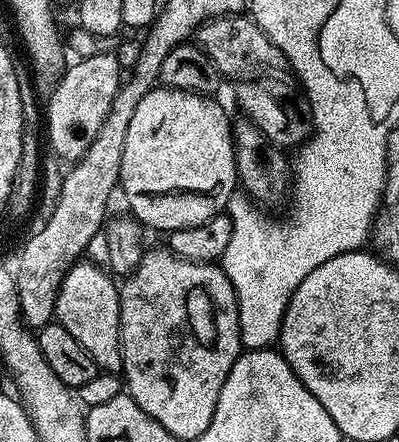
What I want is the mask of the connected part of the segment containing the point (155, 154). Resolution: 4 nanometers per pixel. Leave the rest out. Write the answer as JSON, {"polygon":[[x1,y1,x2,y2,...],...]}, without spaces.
{"polygon":[[157,85,153,87,142,101,138,101,138,109,134,109,134,117,130,121,130,130,126,133,126,149,122,149,122,169,120,170,119,190,124,190,124,195,128,198,128,203,132,206,131,214,145,228,153,227,156,231,167,233,170,231,181,231,197,227,203,223,208,223,221,214,227,208,228,198,231,197,238,187,236,177,236,145,234,142,234,123,228,120,228,115,224,112,224,107,220,103,215,103,215,98,207,95,196,95,193,91,179,91,173,87]]}

